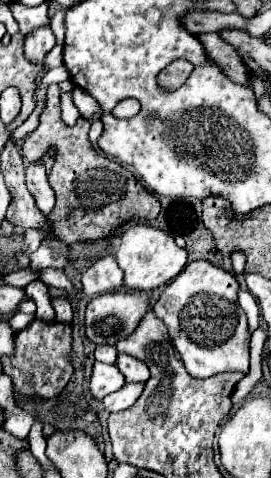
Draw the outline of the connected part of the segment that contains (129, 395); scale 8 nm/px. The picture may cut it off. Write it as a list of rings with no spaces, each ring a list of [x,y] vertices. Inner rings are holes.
[[[125,384],[121,390],[109,394],[103,398],[103,406],[107,412],[121,412],[121,410],[127,410],[131,408],[137,398],[141,396],[145,384]]]

